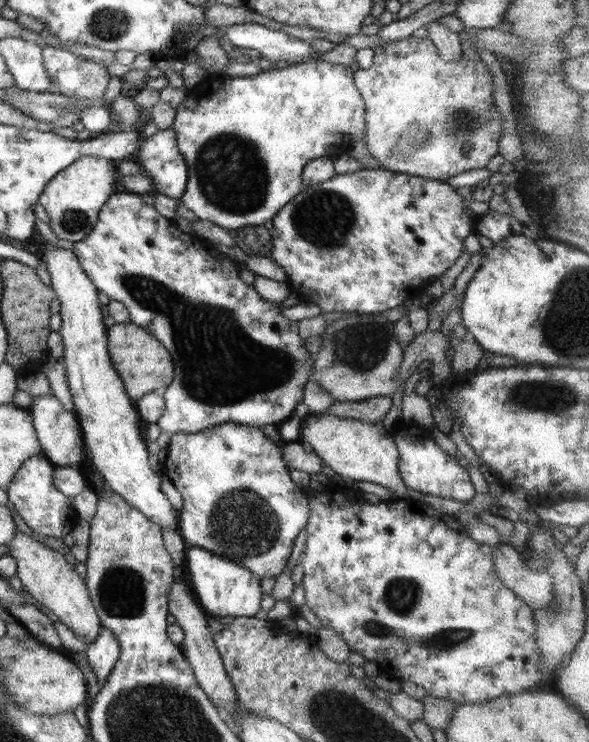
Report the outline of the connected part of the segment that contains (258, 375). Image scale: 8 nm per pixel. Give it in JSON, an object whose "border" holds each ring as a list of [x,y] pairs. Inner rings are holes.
{"border":[[[122,192],[114,193],[102,207],[98,221],[94,229],[82,241],[74,243],[72,250],[82,266],[83,272],[89,274],[90,280],[99,291],[107,294],[111,300],[121,302],[128,311],[130,323],[146,330],[160,341],[172,357],[174,363],[174,376],[162,395],[165,400],[165,409],[162,416],[157,420],[161,432],[173,435],[177,432],[195,433],[202,429],[224,423],[238,423],[250,426],[264,426],[273,424],[278,426],[294,414],[294,408],[302,401],[304,386],[313,376],[314,356],[303,345],[302,338],[298,334],[297,322],[292,322],[280,312],[281,303],[262,300],[260,295],[253,289],[251,281],[242,275],[241,264],[219,252],[214,244],[198,237],[189,231],[179,221],[164,218],[158,211],[148,204],[144,204],[141,195]]]}

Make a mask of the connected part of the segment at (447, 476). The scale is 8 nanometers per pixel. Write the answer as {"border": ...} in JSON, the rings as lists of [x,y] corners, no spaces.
{"border":[[[400,420],[390,433],[399,452],[398,473],[406,486],[418,492],[454,498],[460,502],[472,500],[476,490],[470,481],[469,472],[464,470],[455,456],[446,453],[436,444],[430,430]]]}

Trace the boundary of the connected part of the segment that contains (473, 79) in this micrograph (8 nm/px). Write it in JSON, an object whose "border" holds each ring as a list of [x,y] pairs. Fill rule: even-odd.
{"border":[[[414,36],[390,41],[382,46],[375,46],[373,51],[372,66],[368,69],[359,69],[353,72],[353,79],[356,88],[360,91],[360,96],[363,98],[365,106],[367,133],[364,142],[367,144],[370,154],[383,166],[382,169],[426,177],[432,180],[447,181],[461,172],[486,168],[490,159],[499,154],[498,142],[500,142],[499,138],[502,136],[504,120],[500,112],[498,112],[496,102],[494,101],[494,80],[492,79],[492,74],[481,60],[469,59],[463,56],[455,61],[444,60],[440,56],[437,46],[430,39]]]}

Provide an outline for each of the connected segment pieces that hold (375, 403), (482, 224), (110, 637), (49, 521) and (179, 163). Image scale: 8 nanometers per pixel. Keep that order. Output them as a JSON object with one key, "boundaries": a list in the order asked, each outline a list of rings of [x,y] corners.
{"boundaries":[[[[375,396],[363,401],[338,401],[325,413],[339,417],[355,418],[369,423],[380,423],[392,406],[392,396]]],[[[489,210],[483,216],[479,216],[474,231],[477,235],[490,238],[494,243],[512,235],[523,234],[522,222],[513,216],[492,212]]],[[[104,626],[98,636],[87,644],[86,658],[99,685],[103,685],[112,673],[120,651],[116,635]]],[[[35,454],[26,462],[22,462],[22,466],[16,471],[8,487],[7,495],[14,510],[20,514],[34,534],[59,539],[73,530],[78,523],[78,518],[71,507],[71,499],[54,486],[52,476],[54,468],[56,467],[50,464],[44,454]]],[[[172,127],[158,129],[154,135],[143,138],[135,160],[152,179],[158,193],[178,200],[184,196],[189,170],[178,150]]]]}

